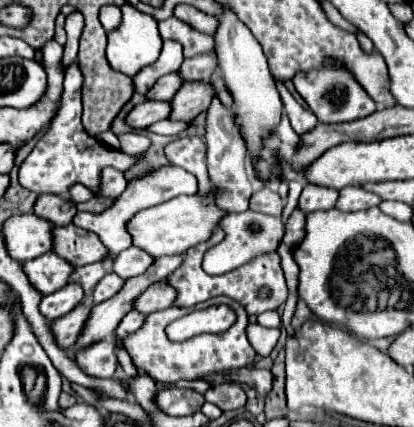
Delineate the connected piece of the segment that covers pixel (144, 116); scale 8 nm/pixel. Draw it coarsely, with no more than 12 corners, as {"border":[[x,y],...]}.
{"border":[[147,100],[135,106],[127,122],[133,128],[147,128],[167,120],[171,104]]}

